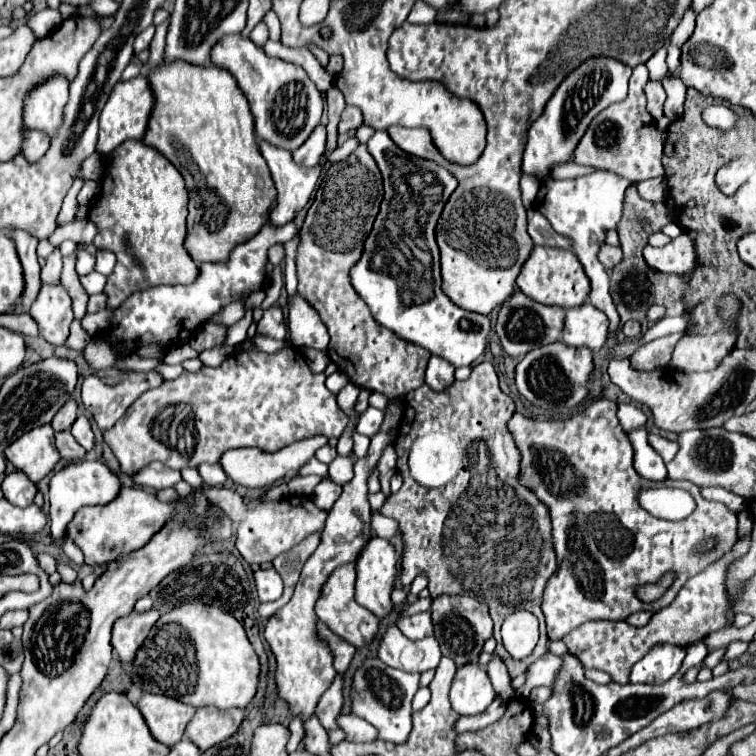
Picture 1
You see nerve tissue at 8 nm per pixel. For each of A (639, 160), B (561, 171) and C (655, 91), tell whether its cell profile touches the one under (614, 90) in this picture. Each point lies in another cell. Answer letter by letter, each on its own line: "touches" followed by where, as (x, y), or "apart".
A: touches (602, 110)
B: touches (555, 164)
C: apart

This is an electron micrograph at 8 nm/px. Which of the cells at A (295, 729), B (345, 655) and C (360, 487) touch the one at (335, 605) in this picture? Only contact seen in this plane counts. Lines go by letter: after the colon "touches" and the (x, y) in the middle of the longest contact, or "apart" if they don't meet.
A: apart
B: touches (336, 635)
C: touches (324, 587)

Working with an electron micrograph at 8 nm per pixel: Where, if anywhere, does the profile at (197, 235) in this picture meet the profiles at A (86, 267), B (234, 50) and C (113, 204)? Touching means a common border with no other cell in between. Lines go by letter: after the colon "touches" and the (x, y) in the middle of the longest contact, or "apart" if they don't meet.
A: apart
B: touches (243, 95)
C: touches (187, 195)

